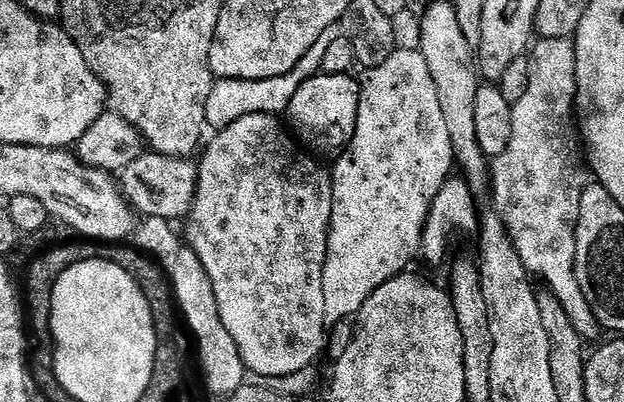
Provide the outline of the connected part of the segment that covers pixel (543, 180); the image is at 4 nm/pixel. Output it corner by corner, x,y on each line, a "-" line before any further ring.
538,38
533,43
528,57
530,60
528,89
524,92
521,100
516,100
512,104
511,139
504,152
501,152
498,158
493,159
492,169
488,174
488,182
492,187
492,194
494,190
493,209
502,217
502,223
505,224
506,230
510,233
510,238
514,241
514,247
526,271
537,279
539,283
542,281
541,285
549,290
551,294
554,294
556,300
560,300
564,312
568,312
568,320
572,320
572,328
576,330
579,337
583,340
589,340
589,338
594,338
597,334
600,334
600,327
596,316
592,312
592,308
588,304
588,300
584,300
584,292
580,292
580,280
574,275
574,269
576,268
576,224
580,216
580,199
584,196
584,188
589,186
592,181
592,174
588,169
588,159
584,153
583,143
580,141
580,130
576,125
576,111
574,108
574,97
576,96
576,48
573,41
569,38

